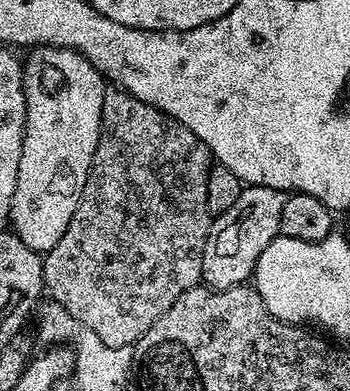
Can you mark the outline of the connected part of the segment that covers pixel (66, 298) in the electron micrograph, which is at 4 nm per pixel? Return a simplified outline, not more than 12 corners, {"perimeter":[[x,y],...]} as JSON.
{"perimeter":[[105,89],[44,290],[133,347],[201,285],[213,165]]}

